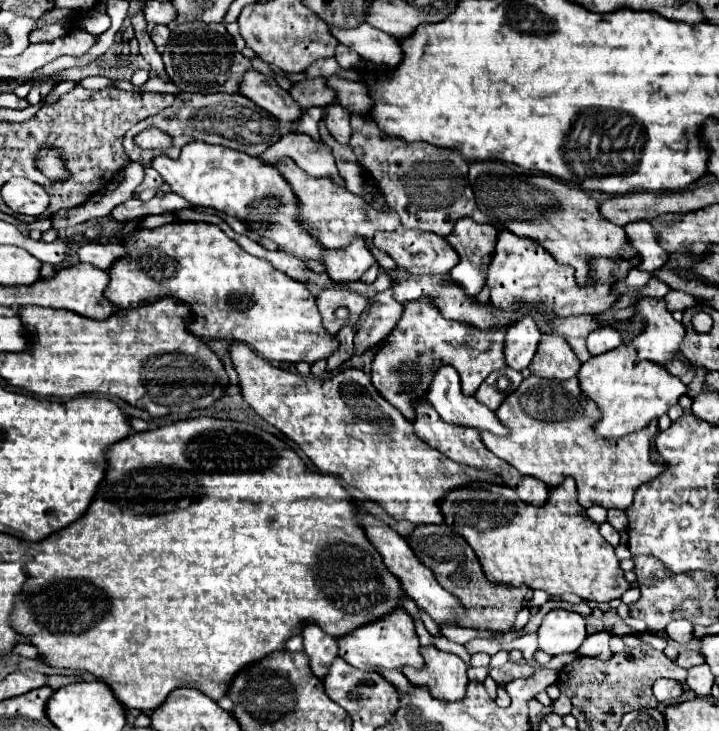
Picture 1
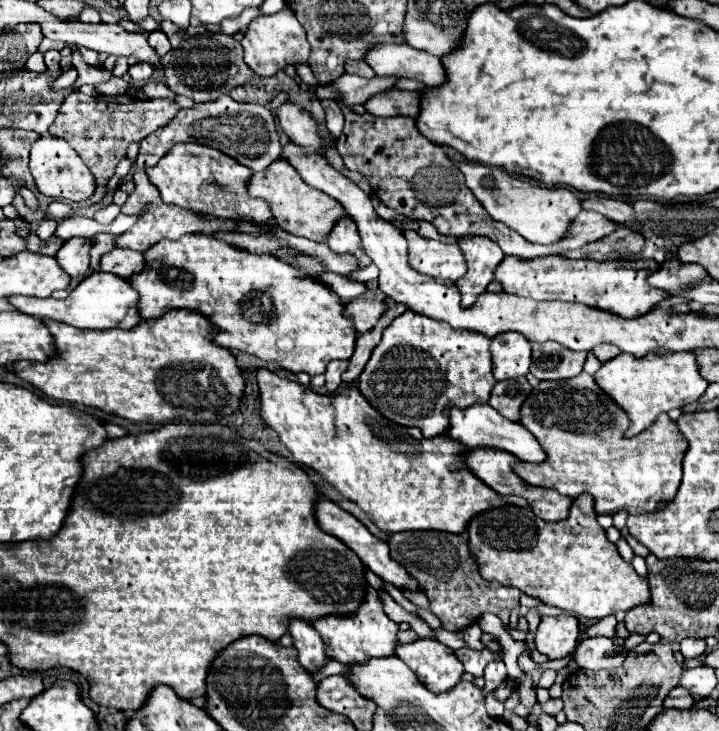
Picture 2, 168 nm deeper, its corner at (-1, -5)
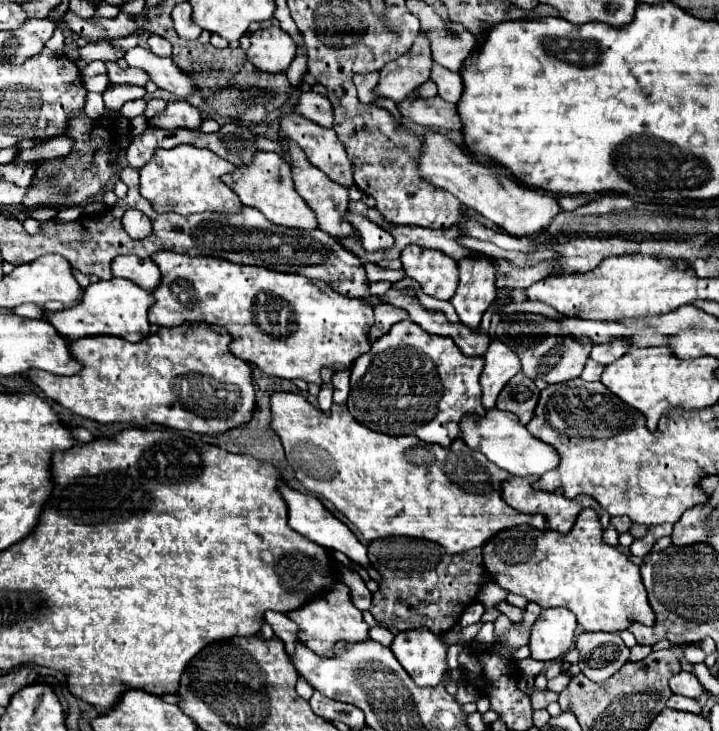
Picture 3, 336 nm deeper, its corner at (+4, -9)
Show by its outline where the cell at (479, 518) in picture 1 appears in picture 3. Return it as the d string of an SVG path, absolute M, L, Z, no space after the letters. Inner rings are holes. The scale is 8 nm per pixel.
M584 509L578 515L576 525L568 533L558 533L552 529L540 533L538 529L532 529L528 525L512 527L492 537L482 551L484 551L484 567L490 571L490 575L498 581L502 589L524 595L528 601L538 603L542 609L548 609L548 607L570 609L584 631L618 633L628 629L636 621L642 625L652 625L656 621L656 615L646 597L646 589L642 585L638 565L634 565L616 547L606 545L602 541L602 525L594 509Z

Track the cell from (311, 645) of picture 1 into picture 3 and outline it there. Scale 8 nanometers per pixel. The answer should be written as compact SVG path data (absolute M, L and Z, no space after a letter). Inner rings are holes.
M266 611L266 613L264 613L264 619L266 619L266 623L272 627L274 635L284 641L288 655L294 653L294 645L296 645L296 641L298 641L296 623L294 623L288 615L278 613L278 611Z

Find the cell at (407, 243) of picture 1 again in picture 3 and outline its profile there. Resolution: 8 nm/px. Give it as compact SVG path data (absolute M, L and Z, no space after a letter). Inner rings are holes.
M408 245L400 261L410 279L420 283L422 291L430 297L448 301L458 285L458 263L436 249L422 249Z

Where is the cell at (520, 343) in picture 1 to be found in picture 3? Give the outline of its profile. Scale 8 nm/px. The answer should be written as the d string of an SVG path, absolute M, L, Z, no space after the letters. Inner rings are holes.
M494 339L488 347L484 361L486 361L484 371L480 375L482 405L484 409L492 409L496 405L498 393L502 391L502 387L512 379L512 375L520 371L520 359L510 347Z

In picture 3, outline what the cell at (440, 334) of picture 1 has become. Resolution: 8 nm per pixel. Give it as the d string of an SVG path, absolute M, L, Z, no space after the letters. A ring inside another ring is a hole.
M400 321L392 325L390 333L372 343L370 353L360 355L350 373L350 395L348 411L352 417L368 429L384 435L416 435L422 441L438 443L448 447L460 437L460 421L464 415L482 417L486 411L480 405L480 383L482 357L464 357L450 337L436 337L420 329L412 321Z

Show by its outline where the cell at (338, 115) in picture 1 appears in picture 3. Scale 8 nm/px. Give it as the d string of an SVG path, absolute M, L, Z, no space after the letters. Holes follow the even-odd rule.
M314 91L302 93L300 99L292 105L292 113L302 115L304 119L308 119L316 125L332 127L332 105L326 97L318 95Z

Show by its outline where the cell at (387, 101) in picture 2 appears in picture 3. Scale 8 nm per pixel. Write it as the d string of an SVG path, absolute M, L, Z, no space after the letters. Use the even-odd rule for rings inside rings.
M440 97L416 99L416 101L404 99L404 103L398 105L398 111L400 115L412 119L422 127L442 127L448 131L462 131L462 119L458 115L456 105Z

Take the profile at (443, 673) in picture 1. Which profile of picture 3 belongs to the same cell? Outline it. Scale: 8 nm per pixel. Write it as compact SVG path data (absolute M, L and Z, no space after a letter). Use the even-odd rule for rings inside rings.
M428 627L400 631L390 649L420 687L442 683L446 673L446 645Z

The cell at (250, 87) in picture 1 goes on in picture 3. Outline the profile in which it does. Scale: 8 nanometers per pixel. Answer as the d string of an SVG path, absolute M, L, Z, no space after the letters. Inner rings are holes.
M294 113L280 119L280 129L282 129L282 133L286 137L290 137L292 141L296 141L302 147L308 161L312 165L316 165L322 173L326 173L326 177L330 177L334 183L338 183L338 185L342 185L346 189L354 185L352 161L348 159L342 141L336 137L336 133L332 129L320 129L320 125L312 125L312 121L304 121L304 117L296 117Z

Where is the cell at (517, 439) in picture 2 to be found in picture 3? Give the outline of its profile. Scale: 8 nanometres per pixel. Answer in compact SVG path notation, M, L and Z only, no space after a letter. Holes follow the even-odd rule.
M490 409L484 417L464 417L460 423L460 439L480 453L484 453L492 463L500 465L502 469L510 471L516 477L530 477L530 475L544 475L550 469L556 469L560 463L560 457L552 445L536 439L528 433L528 429L520 423L520 419L510 411Z

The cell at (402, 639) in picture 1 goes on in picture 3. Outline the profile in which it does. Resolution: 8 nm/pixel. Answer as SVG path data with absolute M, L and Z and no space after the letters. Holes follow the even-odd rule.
M344 583L332 585L328 593L312 599L300 609L294 609L288 617L298 625L298 639L318 655L332 655L332 647L340 639L356 643L368 637L368 623L362 619L362 611L352 605L350 589Z

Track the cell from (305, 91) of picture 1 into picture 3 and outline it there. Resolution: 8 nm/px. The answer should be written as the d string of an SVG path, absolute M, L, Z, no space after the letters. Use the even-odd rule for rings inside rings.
M422 31L418 33L418 45L414 45L412 51L384 65L384 69L380 71L380 83L374 91L392 99L398 105L406 99L410 91L430 79L432 65L434 59L430 51L430 41Z

